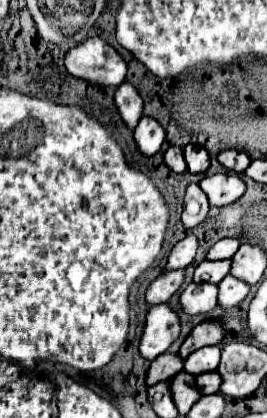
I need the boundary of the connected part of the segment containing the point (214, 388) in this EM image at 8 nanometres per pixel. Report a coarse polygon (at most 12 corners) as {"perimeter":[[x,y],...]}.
{"perimeter":[[201,373],[195,377],[203,395],[219,393],[221,375]]}

